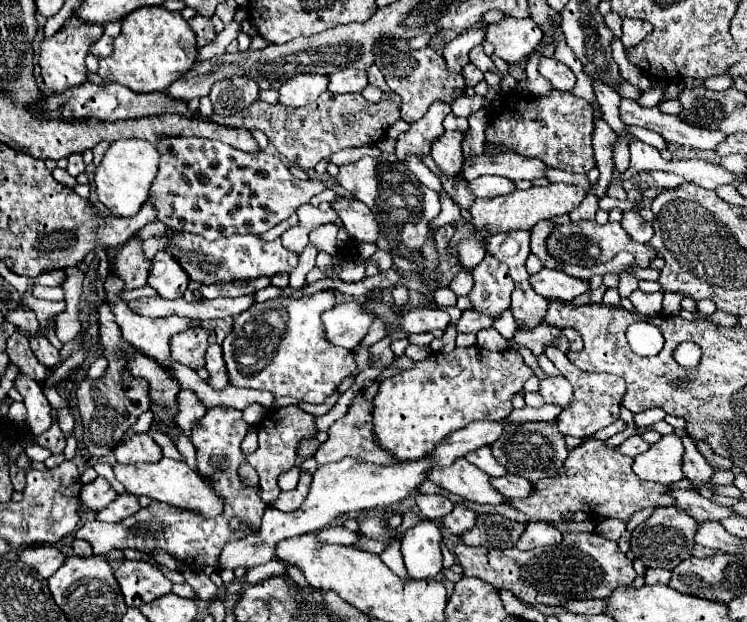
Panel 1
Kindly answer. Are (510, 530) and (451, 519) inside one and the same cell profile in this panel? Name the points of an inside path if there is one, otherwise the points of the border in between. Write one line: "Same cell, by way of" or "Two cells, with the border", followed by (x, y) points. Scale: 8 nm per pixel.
Two cells, with the border (459, 536), (462, 536), (462, 533), (465, 533), (466, 531), (468, 531), (468, 529), (474, 528), (478, 515)

